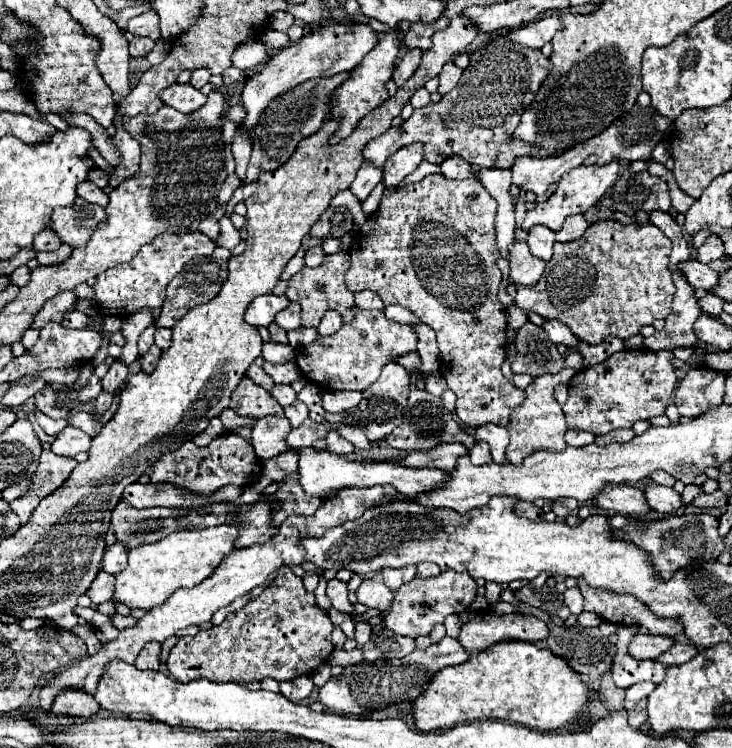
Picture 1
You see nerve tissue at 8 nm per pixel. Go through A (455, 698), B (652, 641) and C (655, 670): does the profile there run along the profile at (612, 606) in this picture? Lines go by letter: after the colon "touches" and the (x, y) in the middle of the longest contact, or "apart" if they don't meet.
A: apart
B: touches (660, 634)
C: touches (629, 625)

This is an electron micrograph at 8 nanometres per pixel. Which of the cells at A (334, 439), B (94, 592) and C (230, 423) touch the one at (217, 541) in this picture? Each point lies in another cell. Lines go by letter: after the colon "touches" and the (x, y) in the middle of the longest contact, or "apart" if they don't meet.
A: apart
B: touches (114, 587)
C: apart

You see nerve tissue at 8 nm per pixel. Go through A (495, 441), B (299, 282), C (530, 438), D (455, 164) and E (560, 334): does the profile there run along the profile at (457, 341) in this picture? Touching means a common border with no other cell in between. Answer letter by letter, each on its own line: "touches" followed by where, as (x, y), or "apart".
A: touches (492, 424)
B: touches (346, 272)
C: touches (516, 408)
D: touches (456, 178)
E: apart

